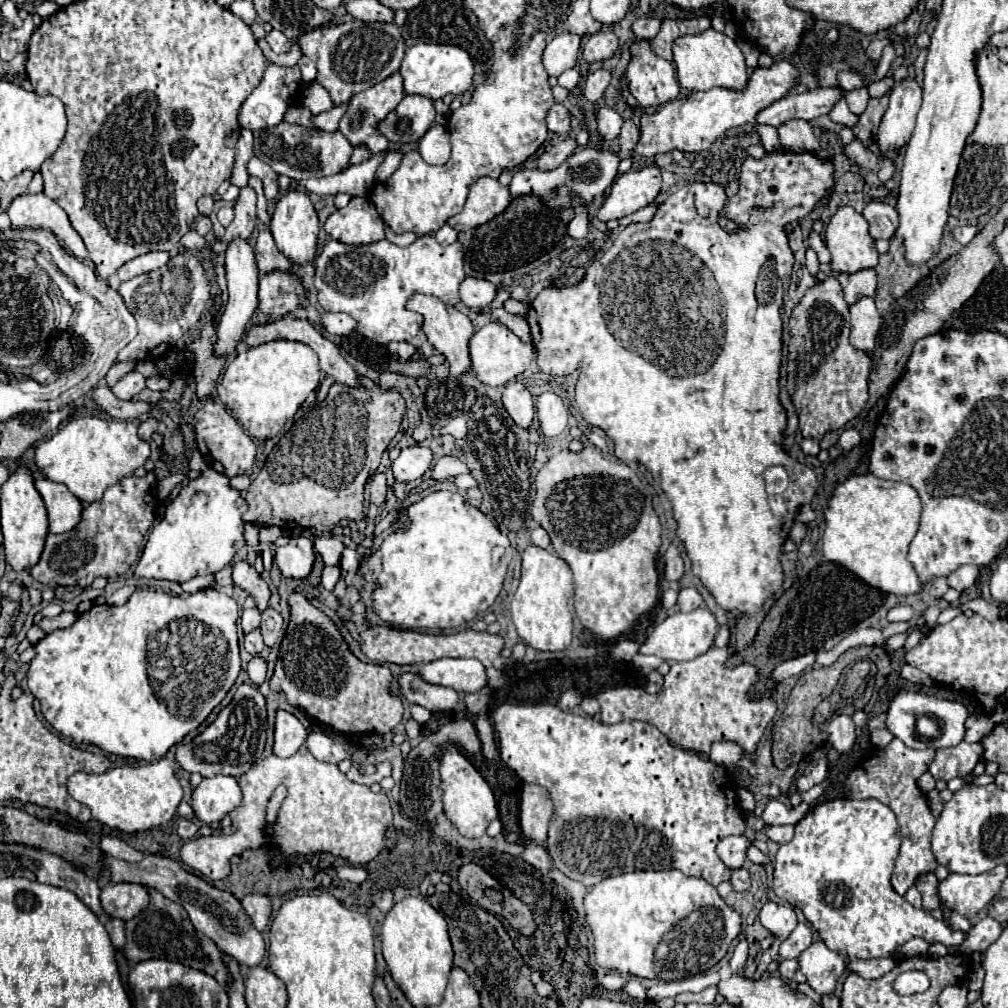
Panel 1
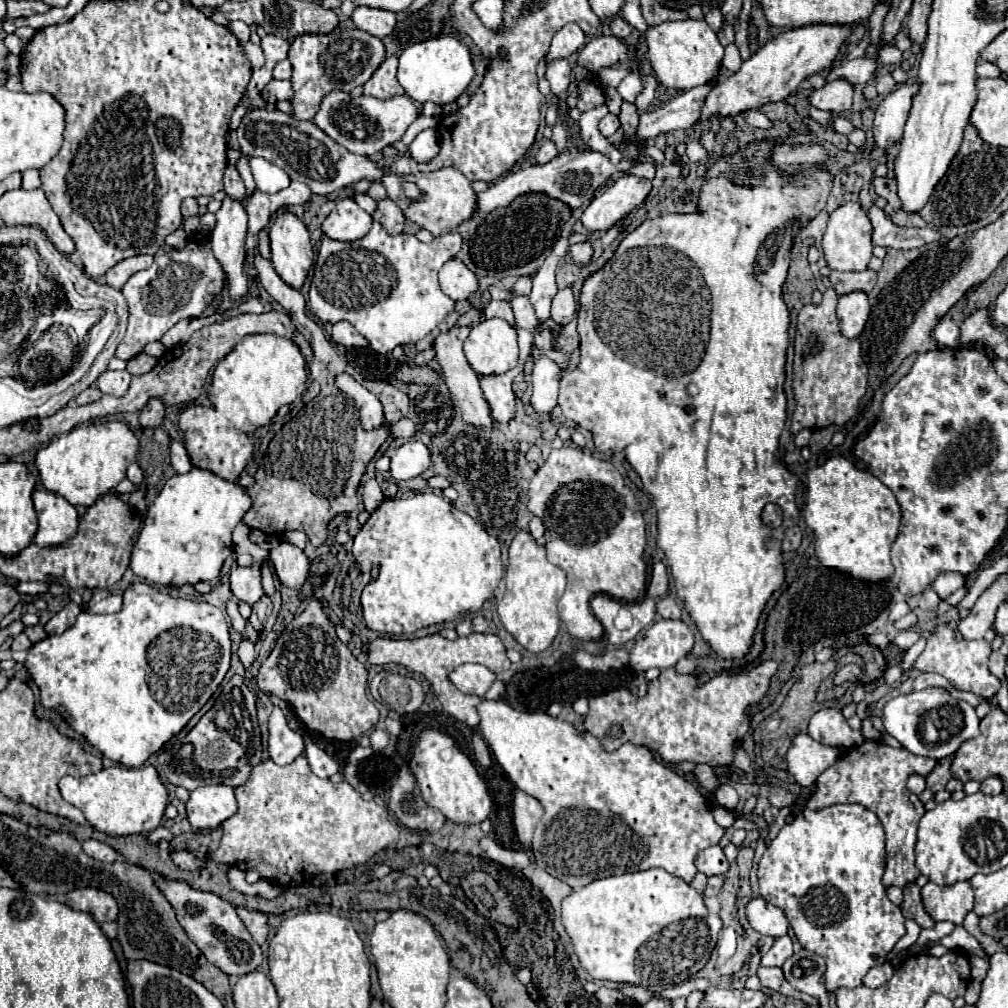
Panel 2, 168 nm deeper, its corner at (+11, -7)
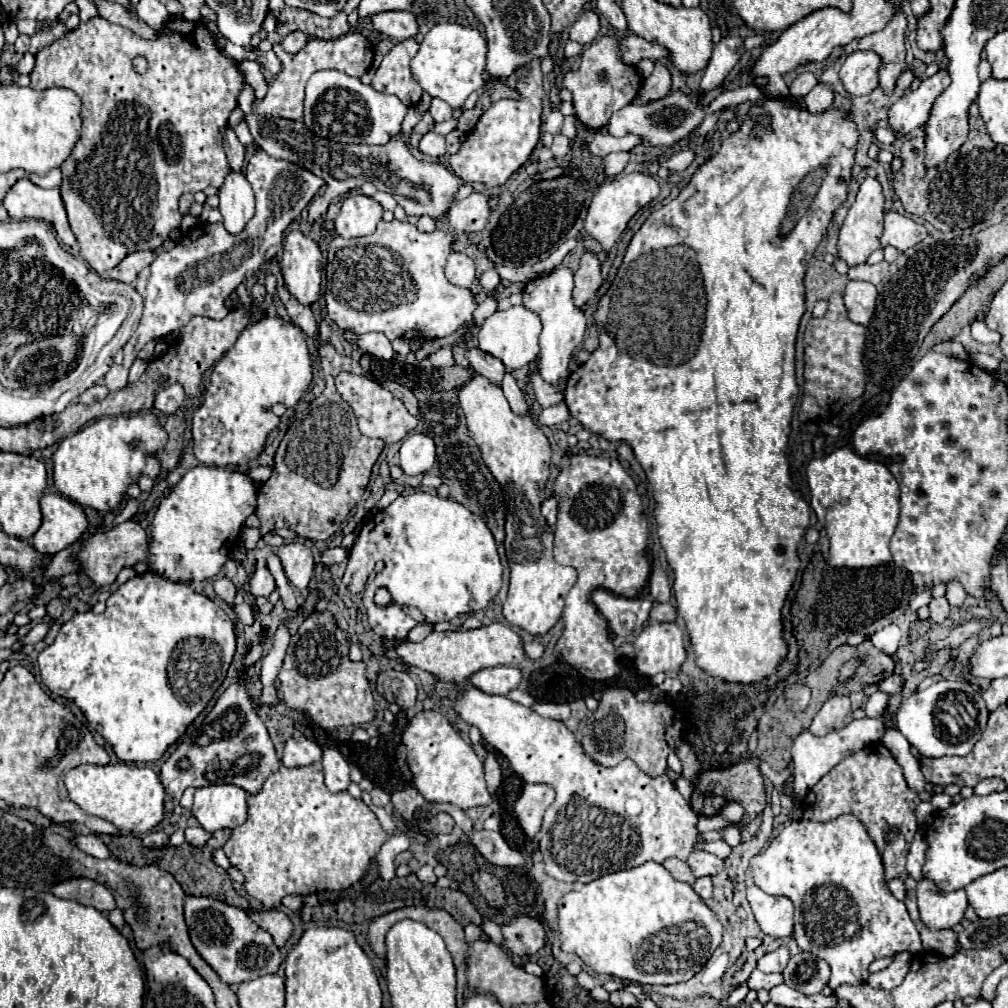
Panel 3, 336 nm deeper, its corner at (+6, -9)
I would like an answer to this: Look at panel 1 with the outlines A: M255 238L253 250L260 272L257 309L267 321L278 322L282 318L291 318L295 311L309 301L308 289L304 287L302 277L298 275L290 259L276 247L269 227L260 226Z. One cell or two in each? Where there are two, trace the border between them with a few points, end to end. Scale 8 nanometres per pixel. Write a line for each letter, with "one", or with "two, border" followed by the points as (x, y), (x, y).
A: two, border (293, 266), (275, 268), (260, 273)

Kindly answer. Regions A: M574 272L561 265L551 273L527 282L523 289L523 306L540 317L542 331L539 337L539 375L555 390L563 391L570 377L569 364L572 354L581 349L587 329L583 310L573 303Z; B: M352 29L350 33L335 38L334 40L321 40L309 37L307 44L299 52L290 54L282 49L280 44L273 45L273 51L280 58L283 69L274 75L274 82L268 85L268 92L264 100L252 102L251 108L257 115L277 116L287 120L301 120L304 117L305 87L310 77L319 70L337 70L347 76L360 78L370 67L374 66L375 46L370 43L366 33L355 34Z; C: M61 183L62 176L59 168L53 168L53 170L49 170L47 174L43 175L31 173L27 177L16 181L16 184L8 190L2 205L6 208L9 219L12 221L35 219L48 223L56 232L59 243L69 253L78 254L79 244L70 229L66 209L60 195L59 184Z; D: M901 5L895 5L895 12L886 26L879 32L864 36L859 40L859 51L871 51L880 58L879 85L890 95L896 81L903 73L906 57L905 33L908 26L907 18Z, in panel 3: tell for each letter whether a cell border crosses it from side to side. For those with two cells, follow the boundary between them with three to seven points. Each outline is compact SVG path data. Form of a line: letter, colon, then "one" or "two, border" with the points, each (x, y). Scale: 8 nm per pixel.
A: one
B: one
C: two, border (26, 177), (41, 187), (58, 187)
D: one

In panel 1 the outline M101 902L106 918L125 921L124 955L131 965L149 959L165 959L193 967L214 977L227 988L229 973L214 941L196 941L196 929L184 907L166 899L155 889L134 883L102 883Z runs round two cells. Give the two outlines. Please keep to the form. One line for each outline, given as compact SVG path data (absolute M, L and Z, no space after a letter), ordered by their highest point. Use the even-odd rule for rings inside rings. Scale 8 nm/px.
M102 883L101 902L106 918L128 921L150 905L149 888L134 883Z
M149 889L150 905L139 915L125 921L124 955L131 965L149 959L165 959L193 967L214 977L220 985L227 988L229 973L222 963L222 955L214 941L196 941L196 929L184 907L166 899L155 889Z

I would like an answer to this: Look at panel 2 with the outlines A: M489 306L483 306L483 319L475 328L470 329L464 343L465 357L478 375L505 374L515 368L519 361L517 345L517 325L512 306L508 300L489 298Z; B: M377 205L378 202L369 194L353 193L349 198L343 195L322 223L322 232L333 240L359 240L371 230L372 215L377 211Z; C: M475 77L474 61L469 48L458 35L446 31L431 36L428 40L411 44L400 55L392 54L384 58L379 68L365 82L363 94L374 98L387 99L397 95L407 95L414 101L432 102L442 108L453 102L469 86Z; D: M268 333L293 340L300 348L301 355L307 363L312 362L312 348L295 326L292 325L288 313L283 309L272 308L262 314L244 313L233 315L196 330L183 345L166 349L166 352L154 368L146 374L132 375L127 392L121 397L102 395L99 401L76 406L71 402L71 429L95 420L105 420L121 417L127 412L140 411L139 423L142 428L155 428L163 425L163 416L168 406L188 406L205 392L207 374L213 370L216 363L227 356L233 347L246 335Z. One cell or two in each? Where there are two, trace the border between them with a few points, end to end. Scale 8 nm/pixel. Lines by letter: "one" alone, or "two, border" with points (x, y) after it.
A: two, border (483, 318), (503, 317), (515, 325)
B: two, border (352, 194), (353, 198), (371, 215)
C: two, border (398, 55), (396, 80), (405, 94)
D: two, border (168, 405), (160, 397), (153, 395), (139, 410)

